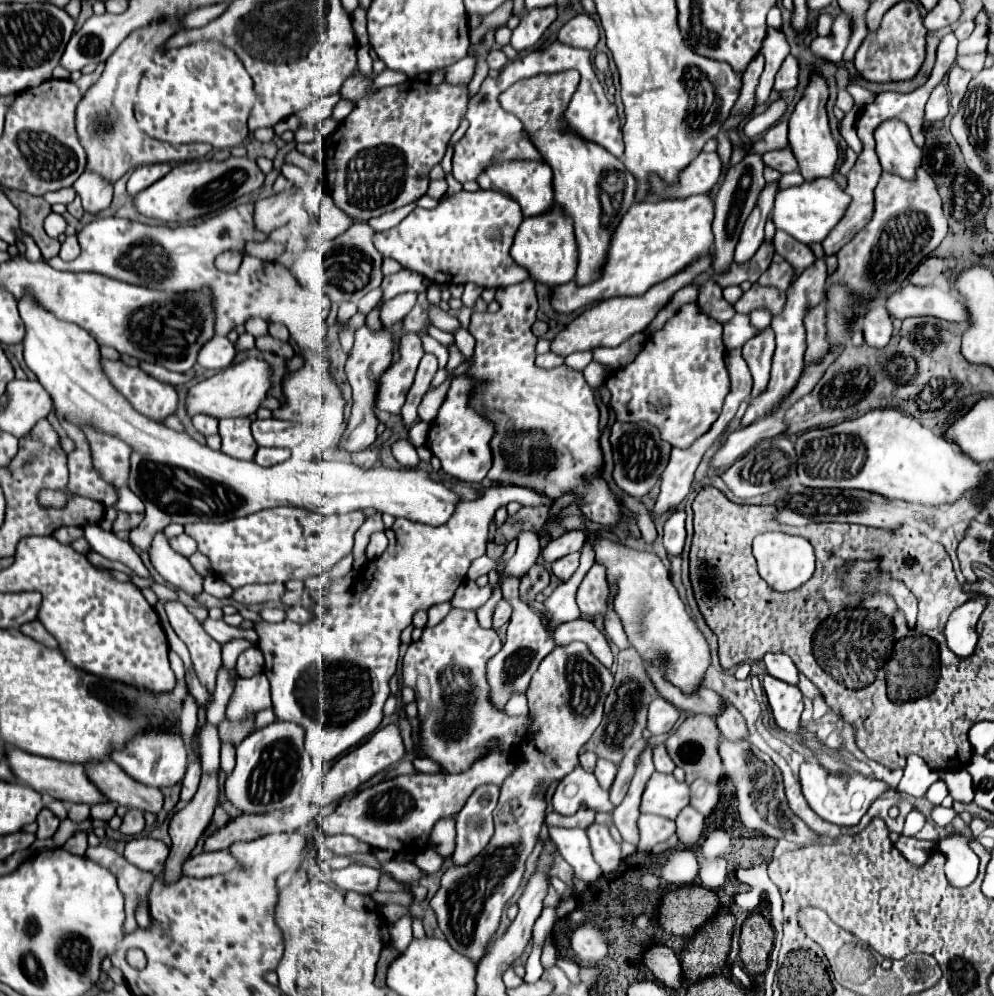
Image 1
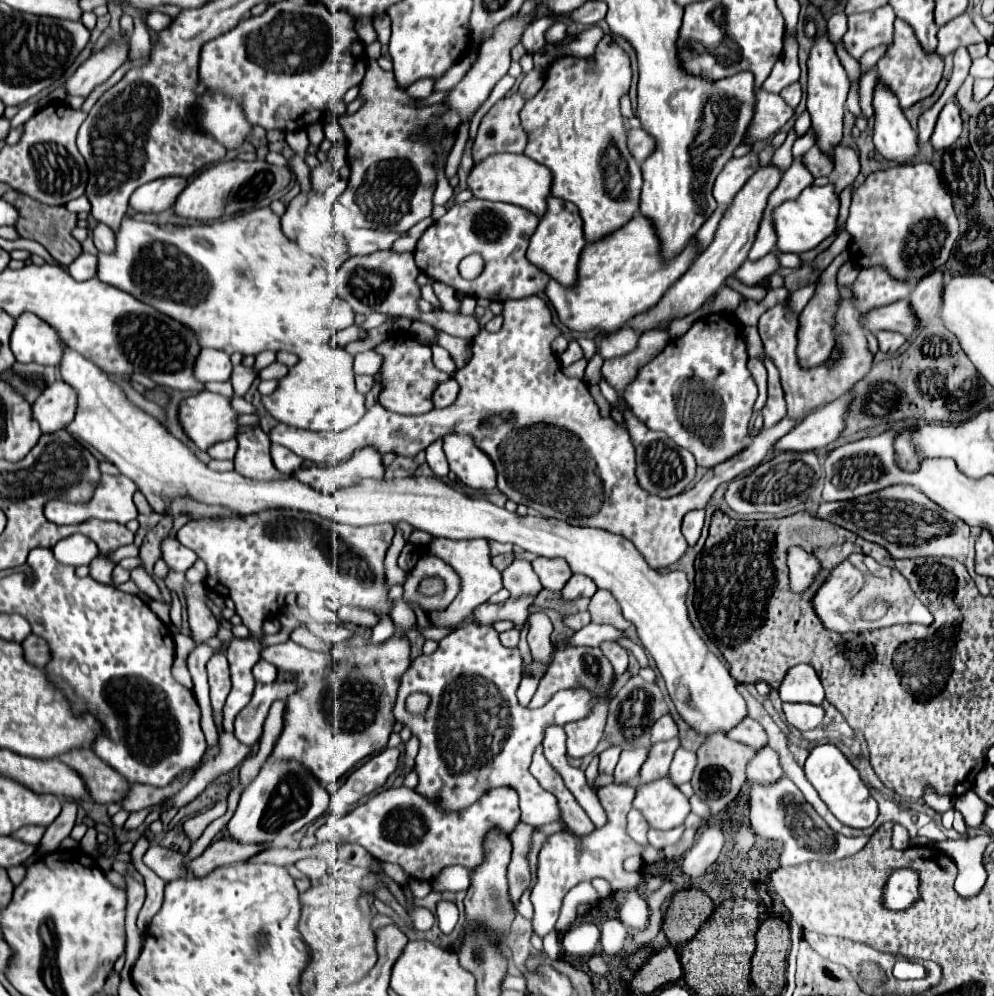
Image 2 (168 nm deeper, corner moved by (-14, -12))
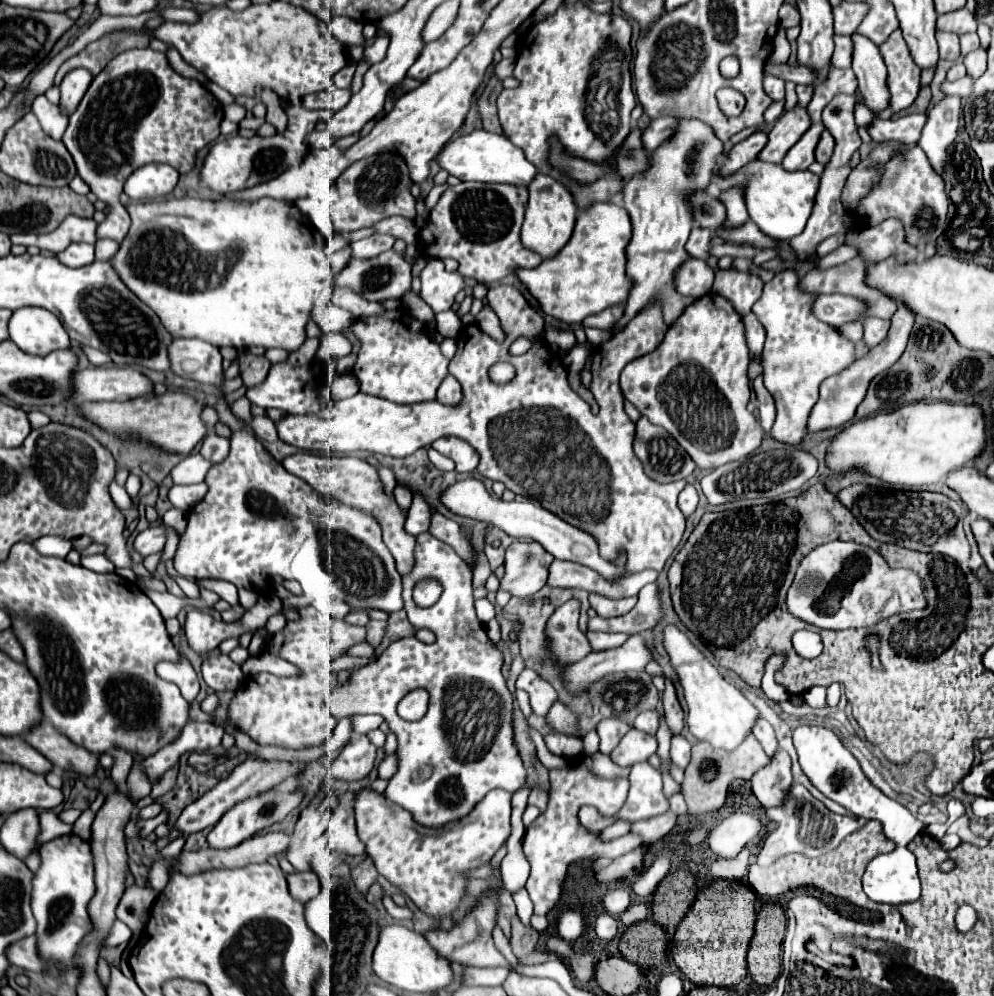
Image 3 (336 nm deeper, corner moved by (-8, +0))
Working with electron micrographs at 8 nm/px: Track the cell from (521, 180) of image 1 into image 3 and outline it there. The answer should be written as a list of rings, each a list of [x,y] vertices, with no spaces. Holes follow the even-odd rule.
[[[483,128],[447,142],[437,156],[437,164],[439,168],[447,170],[449,176],[455,176],[459,180],[473,180],[473,182],[501,182],[501,184],[527,186],[537,174],[537,168],[525,158],[521,148],[511,144],[501,134],[491,134]]]

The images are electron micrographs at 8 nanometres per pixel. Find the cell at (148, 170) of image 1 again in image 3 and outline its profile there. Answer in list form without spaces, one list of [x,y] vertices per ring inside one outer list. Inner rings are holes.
[[[145,164],[125,182],[125,194],[131,200],[153,200],[169,194],[179,180],[179,172],[169,164]]]

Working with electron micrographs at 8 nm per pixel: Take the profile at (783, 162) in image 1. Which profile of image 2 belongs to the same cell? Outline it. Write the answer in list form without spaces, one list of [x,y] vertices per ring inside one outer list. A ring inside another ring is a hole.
[[[813,146],[805,156],[803,156],[803,164],[807,166],[807,170],[813,174],[813,178],[817,176],[829,176],[833,166],[829,162],[829,158],[825,154],[821,154],[821,150],[817,146]]]

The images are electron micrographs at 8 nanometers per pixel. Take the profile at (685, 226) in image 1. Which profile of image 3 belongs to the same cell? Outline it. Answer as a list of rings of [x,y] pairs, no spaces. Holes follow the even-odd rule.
[[[593,202],[587,208],[577,210],[577,222],[575,222],[573,236],[553,258],[543,260],[535,268],[517,268],[515,276],[527,286],[529,294],[539,302],[545,314],[561,322],[567,322],[567,324],[577,324],[577,322],[583,322],[583,318],[605,310],[607,306],[627,300],[631,280],[625,274],[625,262],[627,262],[625,248],[629,240],[631,240],[631,222],[629,222],[625,208],[613,202],[607,202],[607,204]]]

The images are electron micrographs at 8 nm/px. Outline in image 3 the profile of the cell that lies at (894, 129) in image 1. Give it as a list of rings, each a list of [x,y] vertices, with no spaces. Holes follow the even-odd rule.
[[[851,34],[853,38],[853,62],[851,68],[859,80],[859,90],[871,112],[881,112],[889,104],[887,90],[887,66],[879,54],[877,44],[861,34]]]

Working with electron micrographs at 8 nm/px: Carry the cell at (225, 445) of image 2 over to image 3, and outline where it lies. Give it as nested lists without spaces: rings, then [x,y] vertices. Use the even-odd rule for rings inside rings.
[[[211,432],[211,434],[203,440],[199,452],[201,452],[201,456],[203,456],[205,460],[209,460],[211,464],[217,464],[217,462],[225,460],[227,454],[229,454],[229,440],[227,440],[227,438],[221,438],[221,436],[217,436],[217,434]]]

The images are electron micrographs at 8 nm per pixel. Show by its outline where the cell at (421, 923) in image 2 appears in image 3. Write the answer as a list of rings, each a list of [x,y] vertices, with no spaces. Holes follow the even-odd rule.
[[[387,896],[387,898],[383,898],[383,906],[385,906],[385,910],[393,916],[393,918],[399,918],[399,920],[409,920],[413,914],[411,914],[411,910],[405,906],[405,908],[401,908],[401,906],[397,906],[393,900],[391,900],[391,896]]]

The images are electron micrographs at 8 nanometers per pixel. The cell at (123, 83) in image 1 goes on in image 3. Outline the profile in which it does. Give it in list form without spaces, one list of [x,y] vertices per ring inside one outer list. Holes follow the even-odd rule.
[[[135,48],[117,54],[103,68],[103,72],[95,76],[81,104],[69,116],[69,126],[63,134],[63,144],[67,146],[67,150],[75,160],[77,174],[91,186],[91,192],[95,192],[97,198],[105,200],[109,206],[105,222],[97,226],[97,238],[113,238],[115,242],[121,244],[125,234],[129,232],[131,218],[125,206],[121,206],[119,194],[123,192],[123,184],[133,170],[151,162],[165,162],[171,164],[179,174],[191,172],[195,166],[197,152],[209,142],[217,140],[221,120],[223,120],[221,102],[209,90],[205,90],[197,80],[179,76],[169,66],[167,56],[163,52],[155,52],[151,48],[145,50]]]

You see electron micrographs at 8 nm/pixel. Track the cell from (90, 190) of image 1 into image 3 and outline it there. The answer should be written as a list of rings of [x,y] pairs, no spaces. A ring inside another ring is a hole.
[[[97,240],[95,244],[95,260],[101,260],[101,262],[109,262],[113,258],[113,254],[117,254],[119,250],[119,244],[113,242],[113,240]]]

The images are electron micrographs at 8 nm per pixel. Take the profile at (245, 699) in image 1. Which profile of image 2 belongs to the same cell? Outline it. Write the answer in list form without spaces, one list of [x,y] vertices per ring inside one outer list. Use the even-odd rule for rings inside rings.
[[[300,676],[297,684],[295,682],[277,683],[276,681],[273,684],[257,684],[249,706],[243,712],[239,712],[235,718],[235,736],[239,738],[239,742],[243,744],[259,742],[263,734],[263,724],[269,716],[269,708],[273,700],[286,700],[289,694],[303,688],[304,683],[305,681]]]

